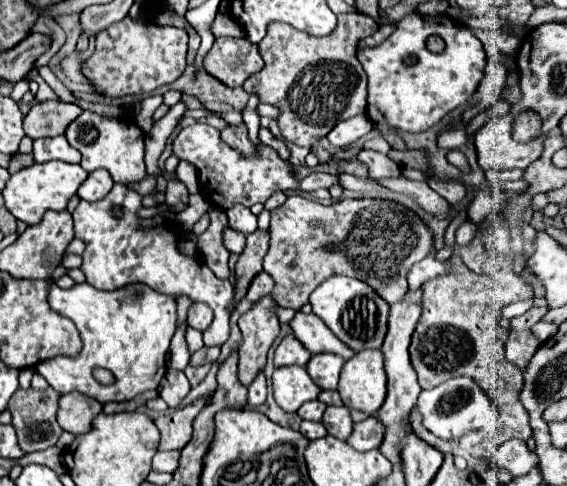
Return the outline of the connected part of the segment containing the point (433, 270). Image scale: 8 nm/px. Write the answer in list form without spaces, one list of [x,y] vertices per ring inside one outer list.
[[[435,246],[423,261],[419,261],[417,265],[413,265],[413,269],[409,271],[409,277],[407,277],[409,279],[409,291],[417,291],[423,281],[433,279],[439,275],[445,275],[445,273],[451,271],[449,263],[435,260],[433,251],[438,251]]]

